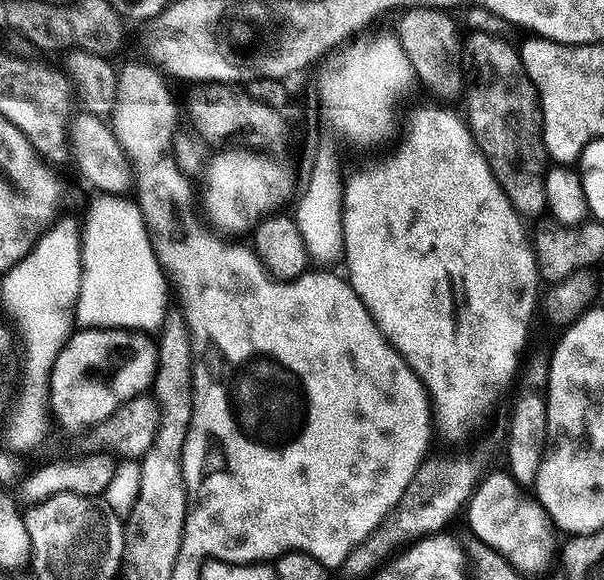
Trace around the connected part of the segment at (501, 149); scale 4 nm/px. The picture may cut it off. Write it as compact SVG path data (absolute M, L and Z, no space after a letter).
M476 30L466 38L462 58L466 63L466 99L468 98L466 125L480 146L485 160L490 164L492 175L498 180L502 192L508 197L517 214L525 219L536 217L539 219L541 217L539 214L543 215L548 209L544 191L546 155L540 123L540 99L536 97L535 84L524 71L520 51L515 45L511 46L506 39L499 38L496 32Z

